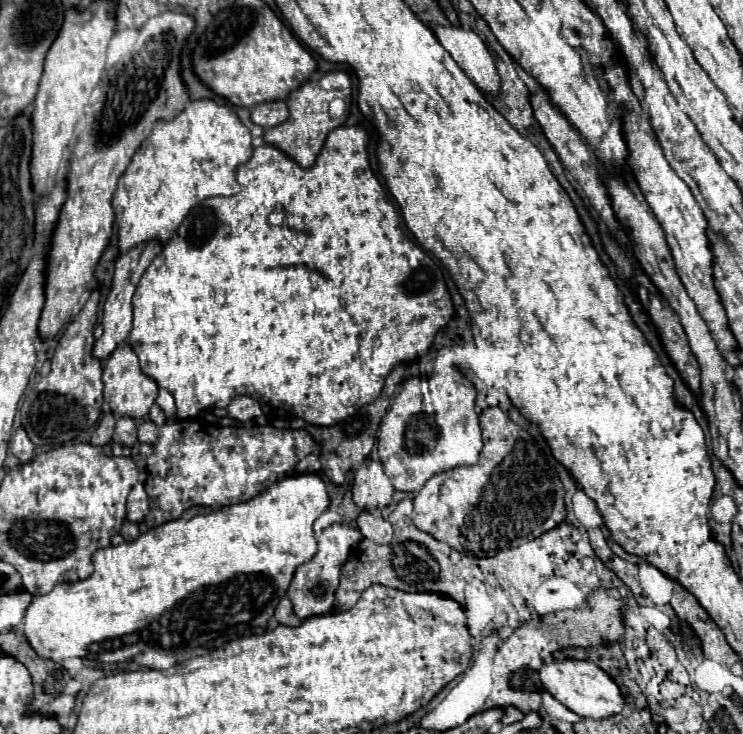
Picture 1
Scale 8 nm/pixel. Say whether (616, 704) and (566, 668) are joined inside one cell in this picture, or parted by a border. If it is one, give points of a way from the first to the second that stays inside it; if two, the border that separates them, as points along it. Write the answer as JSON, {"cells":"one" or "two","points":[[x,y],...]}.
{"cells":"one","points":[[616,702],[610,695],[581,688],[577,679]]}

